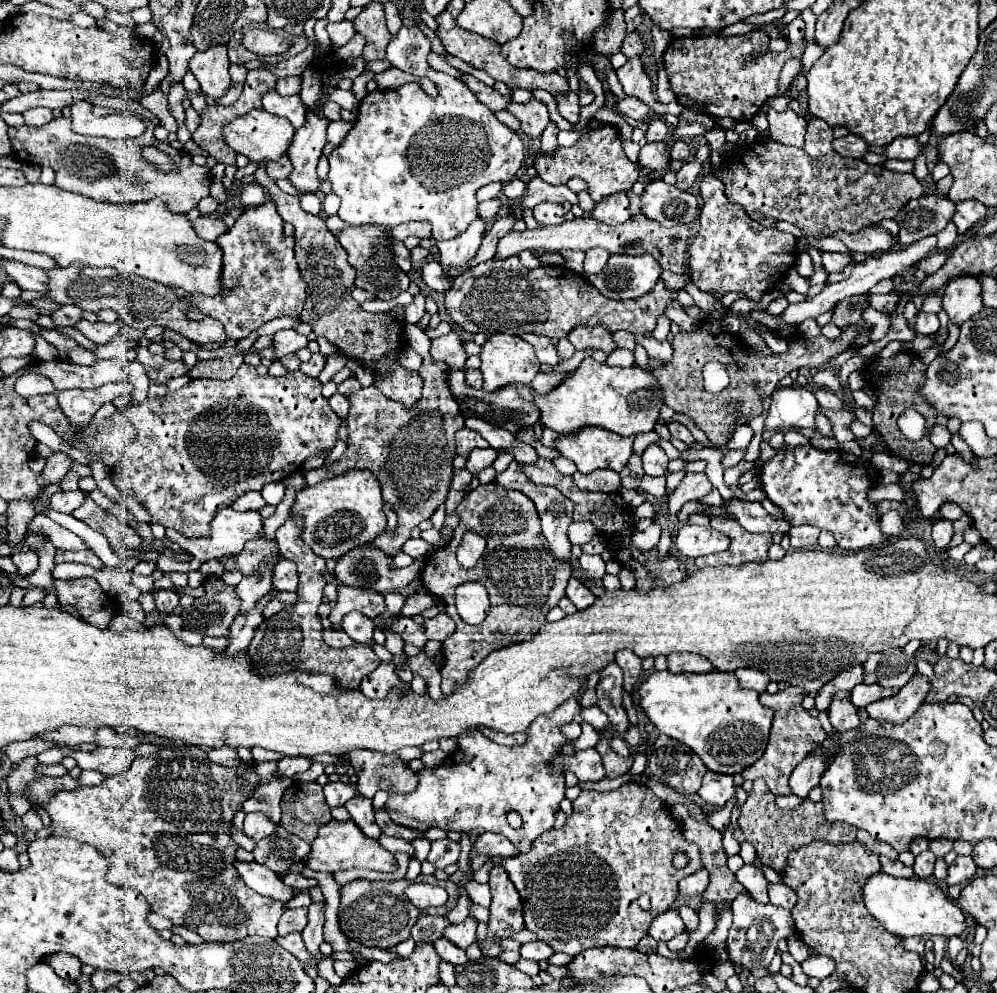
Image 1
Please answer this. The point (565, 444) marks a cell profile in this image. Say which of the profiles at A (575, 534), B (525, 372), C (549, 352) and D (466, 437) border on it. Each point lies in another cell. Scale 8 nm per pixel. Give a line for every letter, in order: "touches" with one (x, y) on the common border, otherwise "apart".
A: apart
B: apart
C: apart
D: apart

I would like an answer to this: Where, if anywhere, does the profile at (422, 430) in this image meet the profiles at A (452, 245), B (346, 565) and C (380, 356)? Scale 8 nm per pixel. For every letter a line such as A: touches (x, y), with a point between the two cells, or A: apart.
A: apart
B: touches (381, 551)
C: touches (398, 401)

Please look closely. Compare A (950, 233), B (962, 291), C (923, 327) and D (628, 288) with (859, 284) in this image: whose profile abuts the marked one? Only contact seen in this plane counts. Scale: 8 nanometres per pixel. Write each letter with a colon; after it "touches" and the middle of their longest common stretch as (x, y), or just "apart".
A: touches (935, 242)
B: apart
C: apart
D: apart

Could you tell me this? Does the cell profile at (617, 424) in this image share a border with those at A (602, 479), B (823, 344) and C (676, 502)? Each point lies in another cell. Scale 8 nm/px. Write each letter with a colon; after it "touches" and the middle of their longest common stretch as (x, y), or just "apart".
A: apart
B: touches (660, 386)
C: apart

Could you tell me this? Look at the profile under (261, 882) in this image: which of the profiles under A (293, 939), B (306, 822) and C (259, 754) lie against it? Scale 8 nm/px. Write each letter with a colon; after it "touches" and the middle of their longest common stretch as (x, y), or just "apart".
A: apart
B: apart
C: apart

